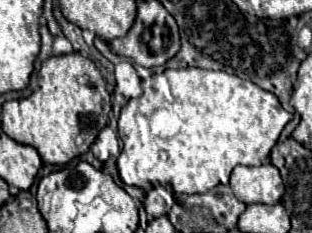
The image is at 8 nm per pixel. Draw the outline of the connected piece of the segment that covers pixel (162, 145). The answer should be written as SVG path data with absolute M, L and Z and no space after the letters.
M198 67L166 69L144 79L142 89L142 97L130 99L120 112L118 135L122 139L122 153L116 165L126 185L136 185L144 191L162 185L172 193L206 193L220 183L228 185L228 177L236 165L262 165L268 161L270 149L276 145L284 125L292 119L276 95L224 71Z

